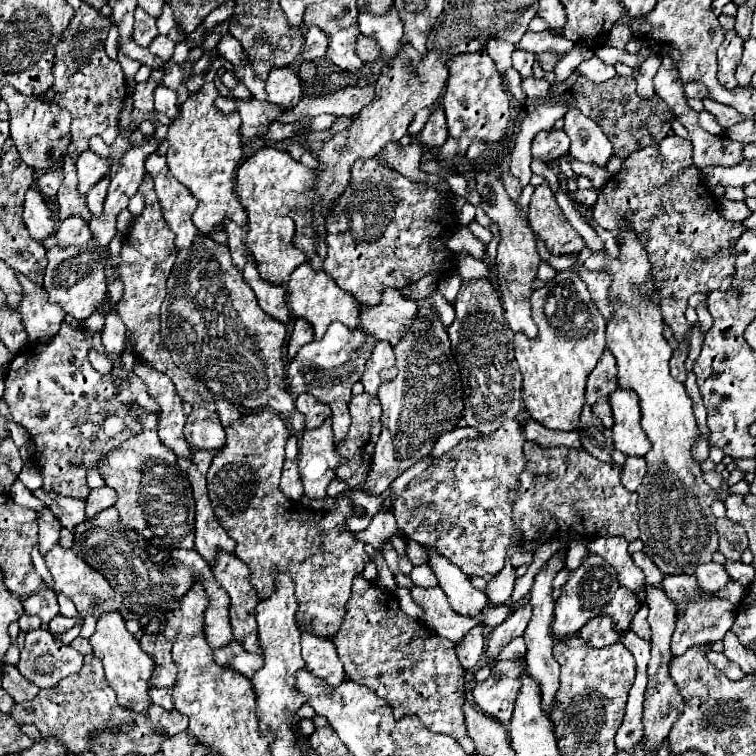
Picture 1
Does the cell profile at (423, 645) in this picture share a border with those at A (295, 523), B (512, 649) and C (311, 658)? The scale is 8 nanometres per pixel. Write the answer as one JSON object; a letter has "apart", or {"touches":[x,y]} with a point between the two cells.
{"A":{"touches":[345,604]},"B":"apart","C":{"touches":[338,657]}}

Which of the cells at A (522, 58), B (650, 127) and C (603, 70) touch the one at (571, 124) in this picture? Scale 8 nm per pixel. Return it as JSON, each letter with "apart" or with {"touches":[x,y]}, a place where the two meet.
{"A":"apart","B":{"touches":[598,124]},"C":"apart"}

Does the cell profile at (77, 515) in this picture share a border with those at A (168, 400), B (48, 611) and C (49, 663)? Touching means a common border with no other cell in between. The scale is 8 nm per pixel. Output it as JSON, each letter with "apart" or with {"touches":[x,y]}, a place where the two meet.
{"A":"apart","B":"apart","C":"apart"}

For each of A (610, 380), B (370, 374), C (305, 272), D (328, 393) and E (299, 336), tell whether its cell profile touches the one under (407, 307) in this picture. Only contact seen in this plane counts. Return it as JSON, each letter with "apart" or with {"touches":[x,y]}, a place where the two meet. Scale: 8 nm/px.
{"A":"apart","B":{"touches":[386,340]},"C":{"touches":[358,314]},"D":{"touches":[367,333]},"E":"apart"}

